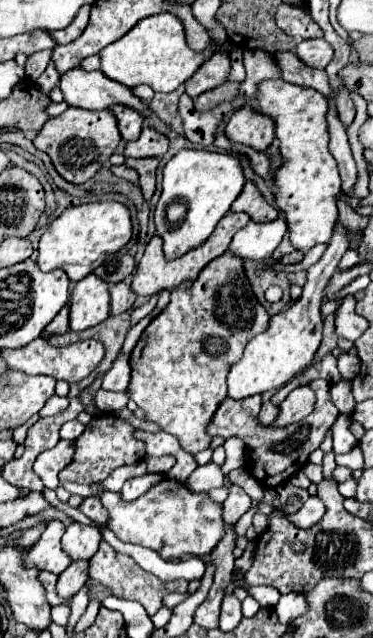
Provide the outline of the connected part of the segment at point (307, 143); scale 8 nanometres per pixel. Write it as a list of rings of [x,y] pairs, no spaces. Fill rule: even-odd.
[[[263,80],[261,88],[255,92],[255,100],[259,102],[257,112],[275,122],[281,166],[273,176],[273,196],[277,208],[285,214],[289,240],[297,250],[327,244],[337,220],[337,194],[341,192],[337,162],[327,148],[329,104],[319,92],[289,84],[285,80]]]

